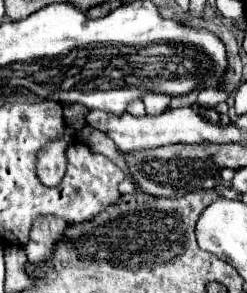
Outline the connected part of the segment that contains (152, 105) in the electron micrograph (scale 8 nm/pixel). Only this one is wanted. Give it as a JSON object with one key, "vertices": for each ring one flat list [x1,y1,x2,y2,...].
{"vertices":[[148,92,148,94,142,96,142,100,144,100,144,104,146,104,146,112,148,112,148,114,162,114,162,112,168,108,168,104,170,104,172,98,170,98,168,94]]}

